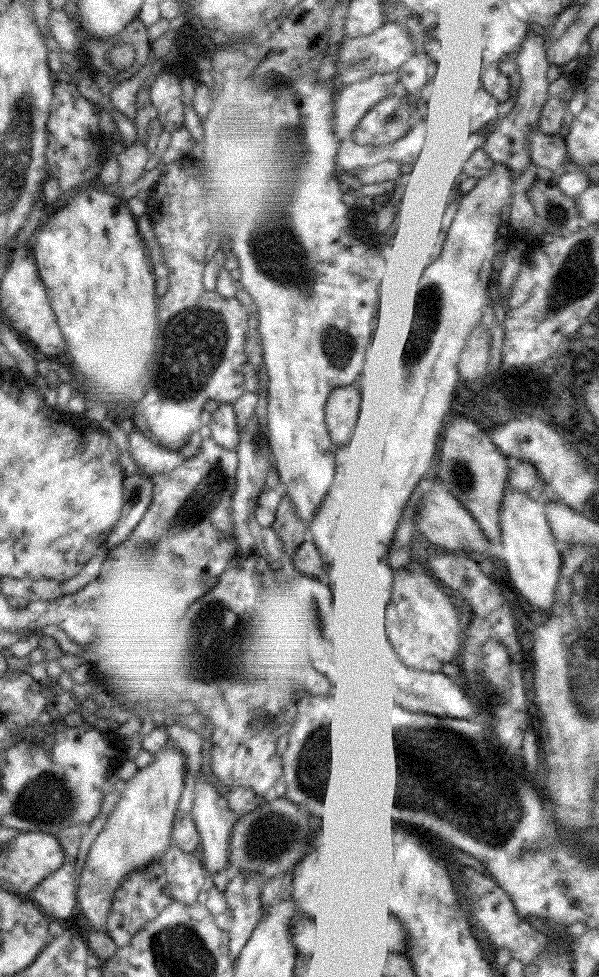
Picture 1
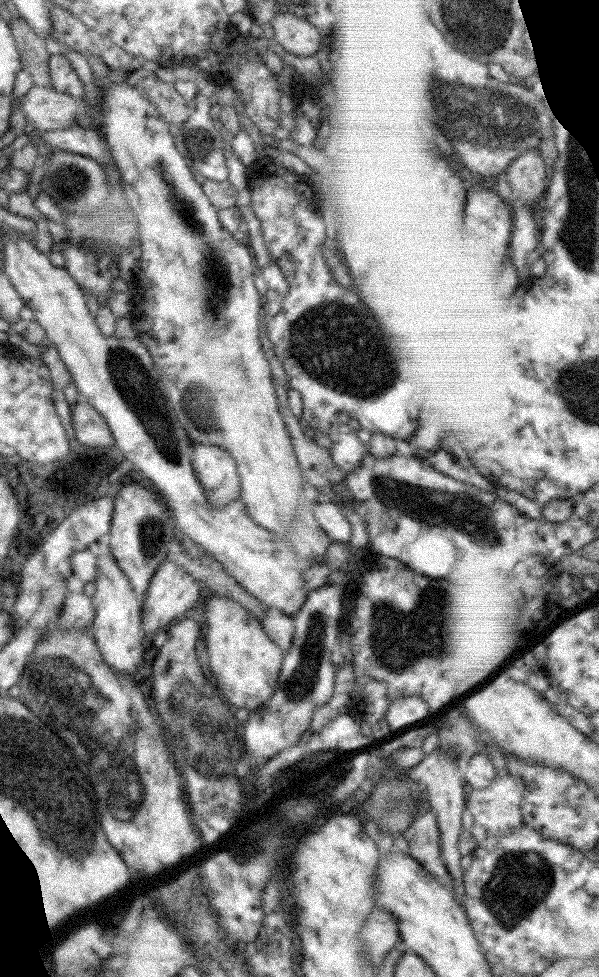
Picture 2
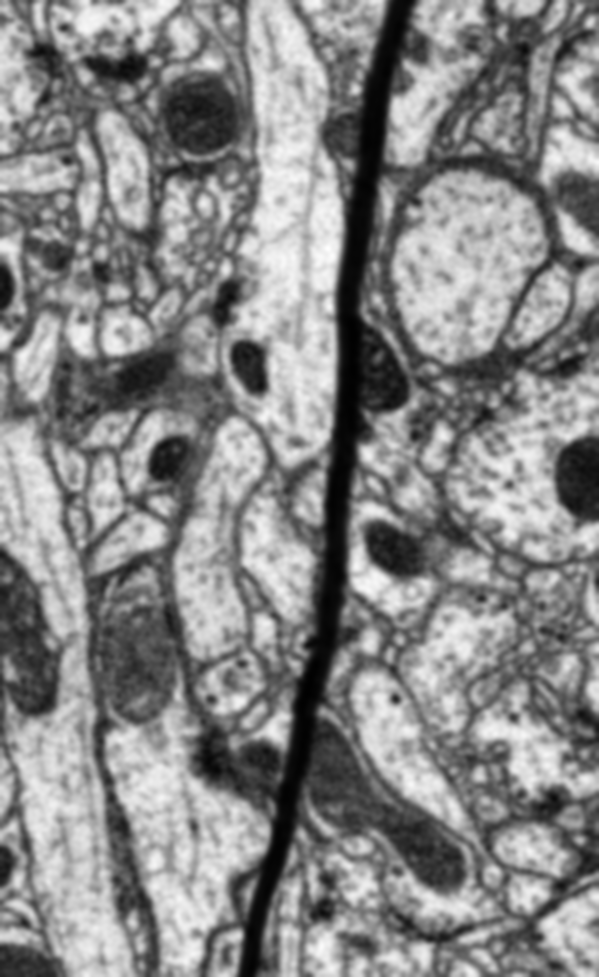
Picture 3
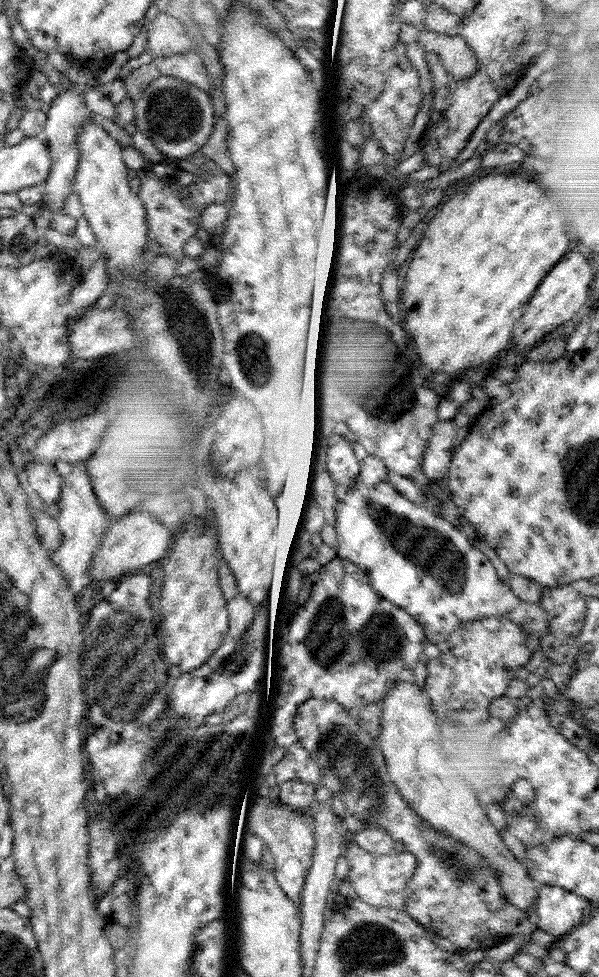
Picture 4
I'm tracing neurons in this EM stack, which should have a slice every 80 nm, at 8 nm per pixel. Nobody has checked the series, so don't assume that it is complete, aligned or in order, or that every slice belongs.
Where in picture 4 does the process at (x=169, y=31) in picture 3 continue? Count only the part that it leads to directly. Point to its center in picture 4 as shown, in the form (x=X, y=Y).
(x=165, y=38)

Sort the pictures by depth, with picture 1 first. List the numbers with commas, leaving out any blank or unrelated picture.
1, 2, 4, 3

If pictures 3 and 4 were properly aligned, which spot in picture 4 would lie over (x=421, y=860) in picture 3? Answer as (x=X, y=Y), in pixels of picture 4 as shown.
(x=447, y=871)

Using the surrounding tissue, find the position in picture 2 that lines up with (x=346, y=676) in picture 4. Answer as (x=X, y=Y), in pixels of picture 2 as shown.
(x=419, y=665)

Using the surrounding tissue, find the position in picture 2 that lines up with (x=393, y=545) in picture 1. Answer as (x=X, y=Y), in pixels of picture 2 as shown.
(x=237, y=586)

